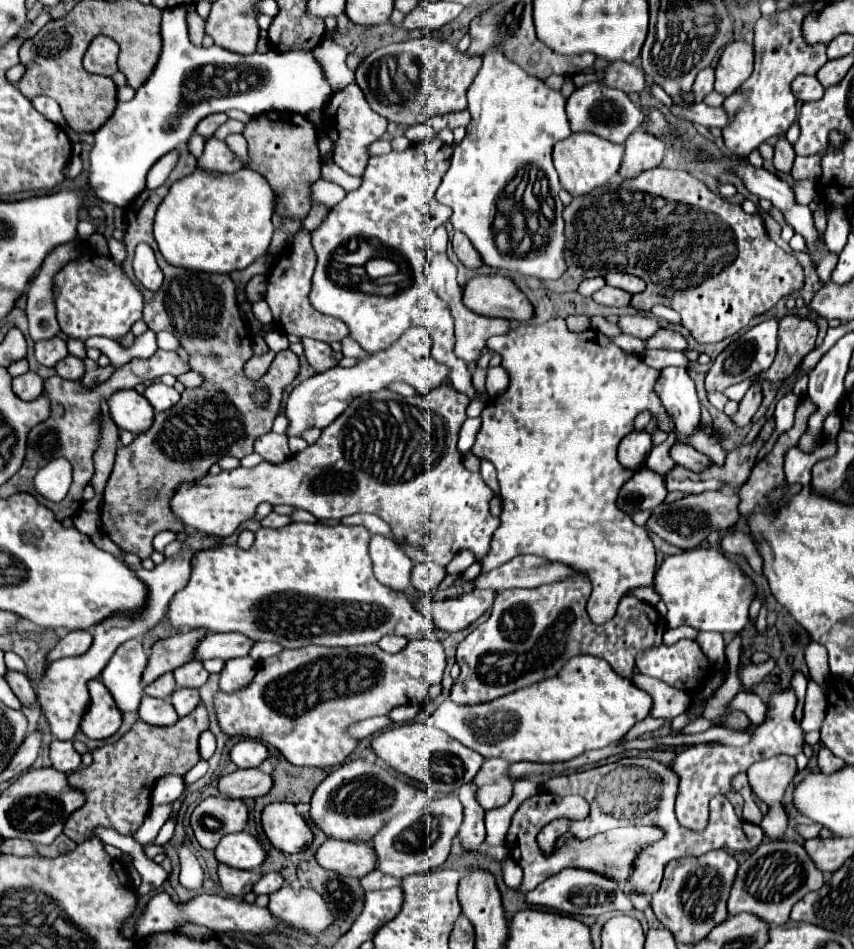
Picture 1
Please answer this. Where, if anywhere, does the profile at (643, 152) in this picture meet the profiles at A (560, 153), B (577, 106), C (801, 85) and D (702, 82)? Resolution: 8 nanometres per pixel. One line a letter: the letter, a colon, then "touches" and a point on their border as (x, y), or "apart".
A: touches (622, 159)
B: touches (632, 133)
C: apart
D: apart

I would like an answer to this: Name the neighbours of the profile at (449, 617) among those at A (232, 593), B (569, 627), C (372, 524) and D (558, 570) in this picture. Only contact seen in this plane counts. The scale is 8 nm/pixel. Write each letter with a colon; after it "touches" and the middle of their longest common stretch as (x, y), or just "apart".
A: touches (421, 610)
B: touches (493, 600)
C: apart
D: touches (485, 588)

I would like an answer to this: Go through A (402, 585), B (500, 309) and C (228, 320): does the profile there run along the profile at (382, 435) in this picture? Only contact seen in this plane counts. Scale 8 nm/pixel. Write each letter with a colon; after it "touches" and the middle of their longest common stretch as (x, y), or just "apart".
A: touches (397, 544)
B: apart
C: touches (173, 495)

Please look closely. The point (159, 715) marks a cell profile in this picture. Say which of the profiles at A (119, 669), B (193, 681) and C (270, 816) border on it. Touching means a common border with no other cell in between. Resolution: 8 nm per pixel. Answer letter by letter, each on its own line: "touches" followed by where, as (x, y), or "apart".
A: touches (139, 702)
B: apart
C: apart

